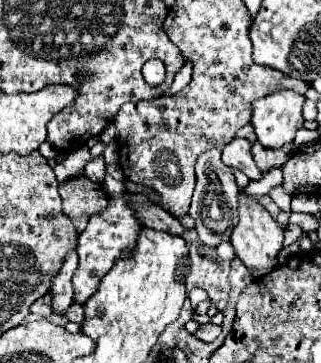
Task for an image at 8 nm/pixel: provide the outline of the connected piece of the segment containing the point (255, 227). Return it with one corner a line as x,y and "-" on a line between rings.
245,188
239,190
239,224
233,230
231,244
237,258
241,258
249,270
259,272
261,276
269,274
277,266
275,258
283,248
283,228
271,218
271,214
259,204
259,200
245,194

